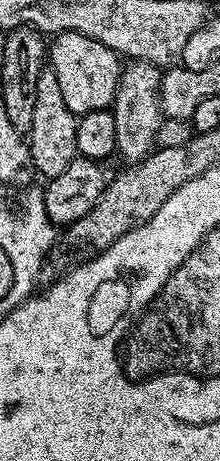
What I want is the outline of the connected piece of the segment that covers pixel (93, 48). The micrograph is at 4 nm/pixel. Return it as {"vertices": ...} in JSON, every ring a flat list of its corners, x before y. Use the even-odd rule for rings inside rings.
{"vertices":[[63,31,48,44,47,63,59,77,59,93,75,116,83,116,92,110,112,108,117,86,121,83,122,60,107,45,87,37,79,31]]}

